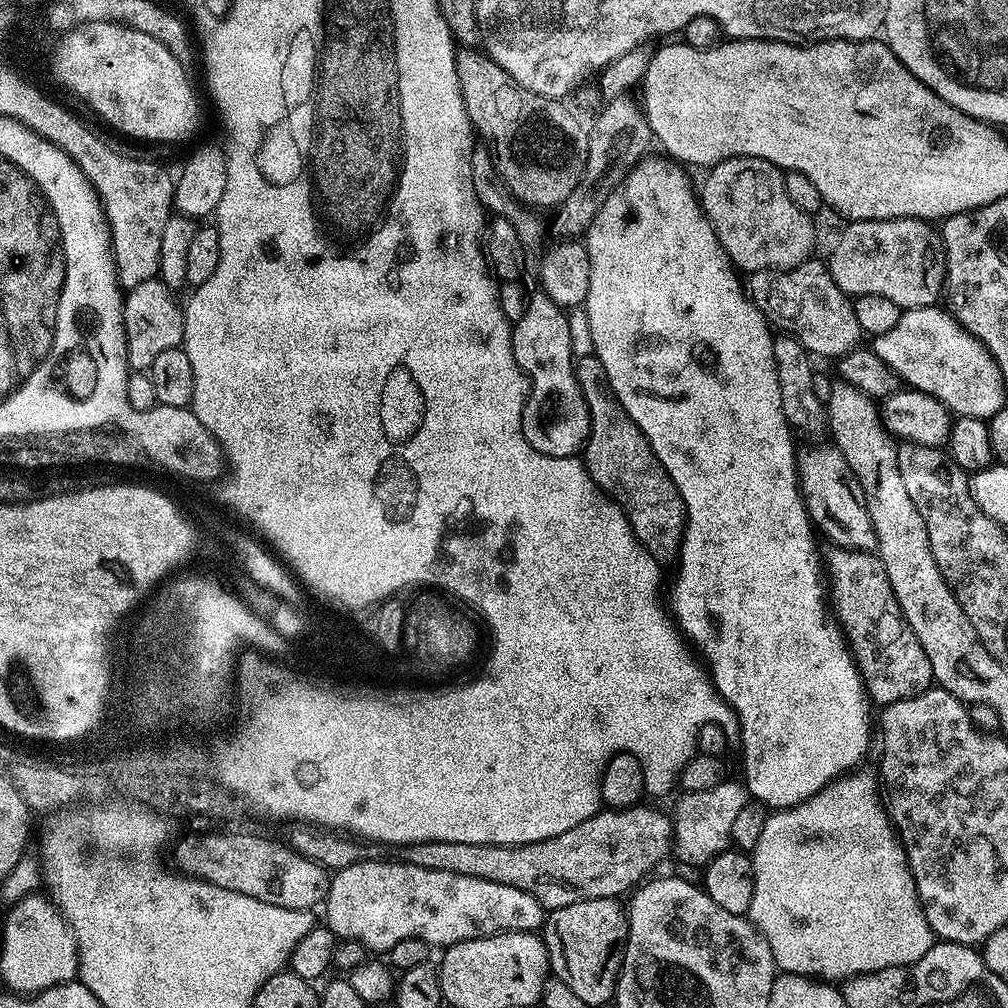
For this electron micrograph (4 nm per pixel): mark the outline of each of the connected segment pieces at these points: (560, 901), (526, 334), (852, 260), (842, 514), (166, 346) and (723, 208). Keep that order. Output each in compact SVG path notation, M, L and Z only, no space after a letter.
M637 806L635 808L617 808L615 810L601 810L596 815L591 816L586 822L578 822L578 826L574 826L574 830L566 830L566 834L558 834L554 838L546 838L542 842L530 842L529 844L479 844L478 842L422 842L421 844L409 844L403 849L402 856L407 863L414 864L416 866L426 866L428 870L450 870L450 874L466 874L468 878L482 878L486 882L502 882L502 886L514 886L518 890L526 890L526 894L530 894L530 898L534 898L539 904L546 910L554 908L561 908L562 906L574 906L574 902L586 902L587 900L597 900L598 898L606 898L611 900L613 898L623 897L623 892L627 893L634 885L637 885L644 877L646 872L650 871L655 864L660 864L664 859L670 856L670 847L673 845L673 833L672 833L672 822L669 817L663 816L656 808L644 808L645 806Z
M543 290L533 291L528 298L526 314L512 324L512 349L518 366L530 381L528 398L524 402L524 413L522 414L522 434L526 442L530 442L534 450L547 456L572 458L588 443L592 423L590 422L590 410L586 406L586 398L582 394L576 377L568 318L569 313L559 308Z
M853 220L836 240L832 257L826 260L828 275L849 298L866 294L882 294L902 310L933 307L943 293L945 278L944 241L939 231L925 220Z
M825 442L801 447L796 457L796 479L809 521L819 531L821 528L835 547L849 548L852 552L876 552L876 535L866 510L862 486L858 486L846 458L842 458L835 446Z
M159 278L127 289L124 296L124 333L128 367L132 372L148 372L158 354L183 345L184 309L181 301L176 301L176 296L177 293Z
M735 156L720 164L711 165L707 172L708 177L705 178L704 185L699 185L698 188L700 204L714 226L714 234L718 234L718 242L722 242L726 254L741 273L785 272L810 259L813 255L812 247L816 244L813 217L798 210L798 206L790 202L786 195L784 172L781 169L762 158Z

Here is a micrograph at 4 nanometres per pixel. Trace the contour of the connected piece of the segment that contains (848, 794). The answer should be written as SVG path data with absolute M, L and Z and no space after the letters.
M852 770L837 776L831 784L814 794L809 800L796 804L793 808L782 808L769 815L766 827L758 838L758 846L750 853L754 866L754 898L750 902L750 910L746 913L756 931L766 938L770 946L770 954L774 954L774 962L781 973L789 972L795 976L811 976L825 982L842 982L850 976L861 976L867 972L886 970L894 966L906 966L918 962L937 943L938 937L930 930L930 922L926 922L926 914L918 899L918 890L914 886L914 874L910 874L908 859L900 838L888 819L888 809L882 799L882 788L877 777L861 770Z

